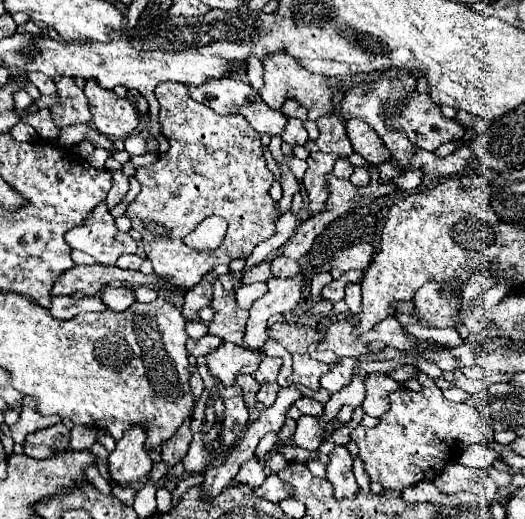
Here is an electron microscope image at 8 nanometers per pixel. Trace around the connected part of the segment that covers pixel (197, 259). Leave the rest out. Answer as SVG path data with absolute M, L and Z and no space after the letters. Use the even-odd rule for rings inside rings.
M164 83L156 87L156 99L160 103L160 127L162 135L168 139L168 151L164 155L158 155L158 161L152 165L138 167L136 179L142 185L142 191L136 195L136 199L128 205L126 217L132 221L132 229L136 229L142 235L142 245L146 251L146 257L152 261L152 267L156 275L166 279L176 289L190 289L194 287L208 271L212 271L216 265L230 263L232 259L246 259L254 247L268 237L274 235L274 223L276 223L276 205L270 197L270 185L274 183L274 175L266 167L266 159L262 153L260 135L248 125L246 117L242 115L218 115L206 105L194 101L188 93L188 85L184 83ZM208 215L224 215L228 223L226 237L220 247L212 251L194 251L188 245L184 245L184 235L192 233ZM144 221L154 221L164 225L170 233L168 237L154 237L144 229Z

